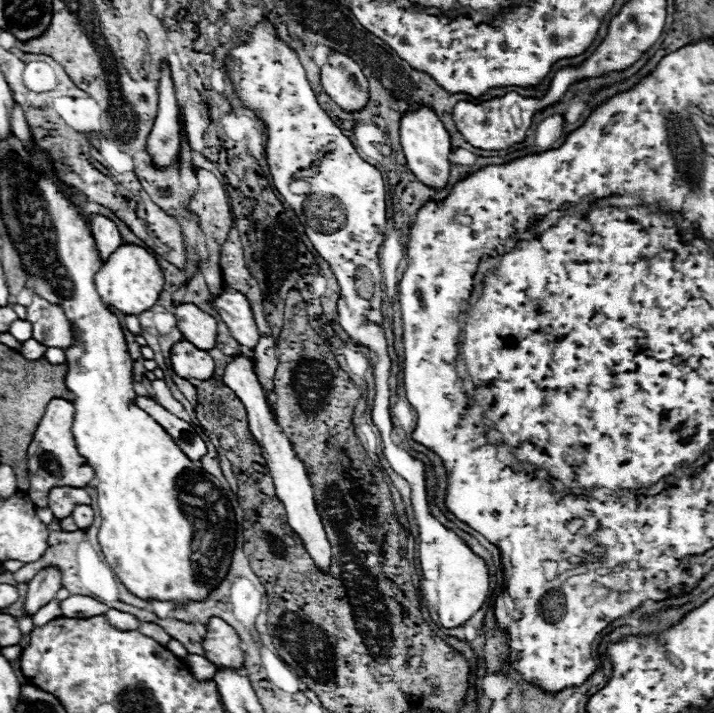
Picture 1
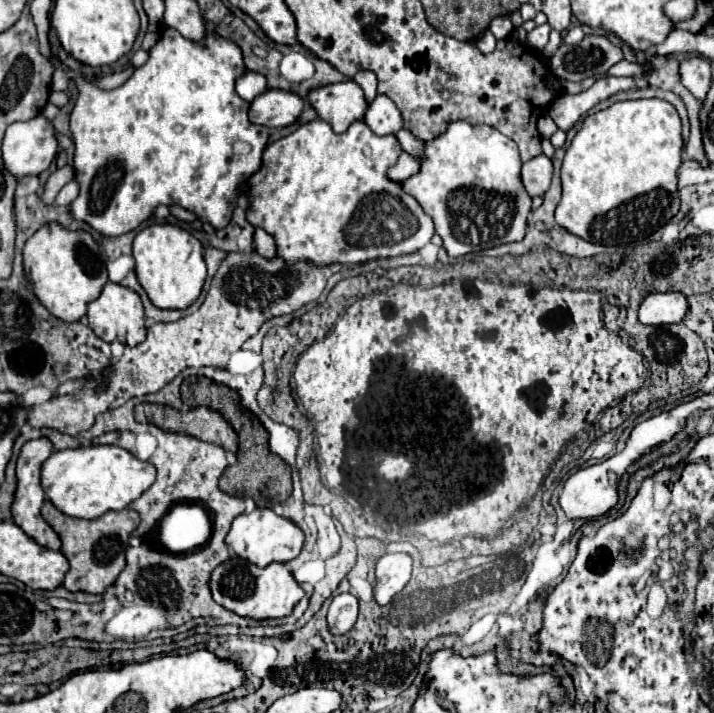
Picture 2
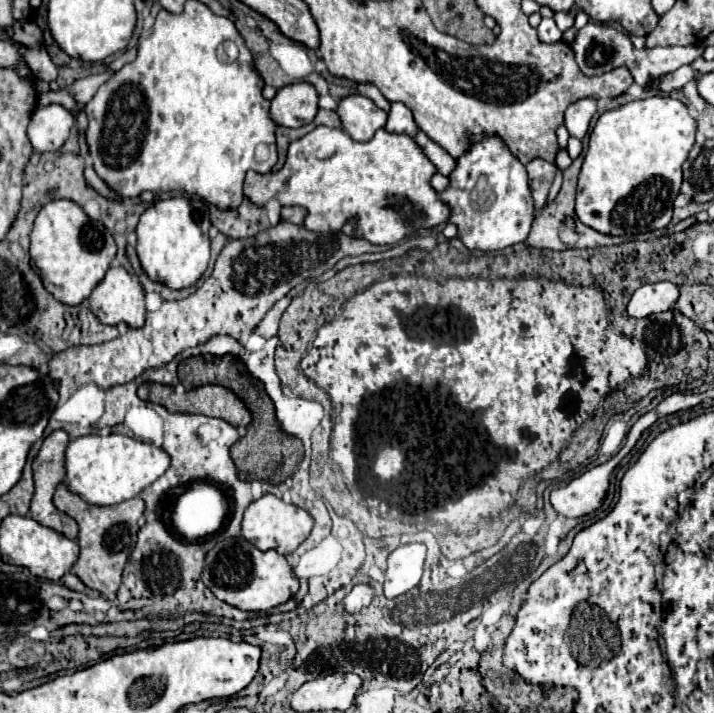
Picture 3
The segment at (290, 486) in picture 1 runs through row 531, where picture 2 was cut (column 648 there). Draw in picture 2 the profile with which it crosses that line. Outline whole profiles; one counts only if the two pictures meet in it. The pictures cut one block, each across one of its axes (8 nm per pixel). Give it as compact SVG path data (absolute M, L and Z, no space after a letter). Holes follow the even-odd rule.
M654 292L648 294L640 308L638 308L638 320L642 324L674 324L682 322L682 316L688 312L688 302L684 294L680 292Z

